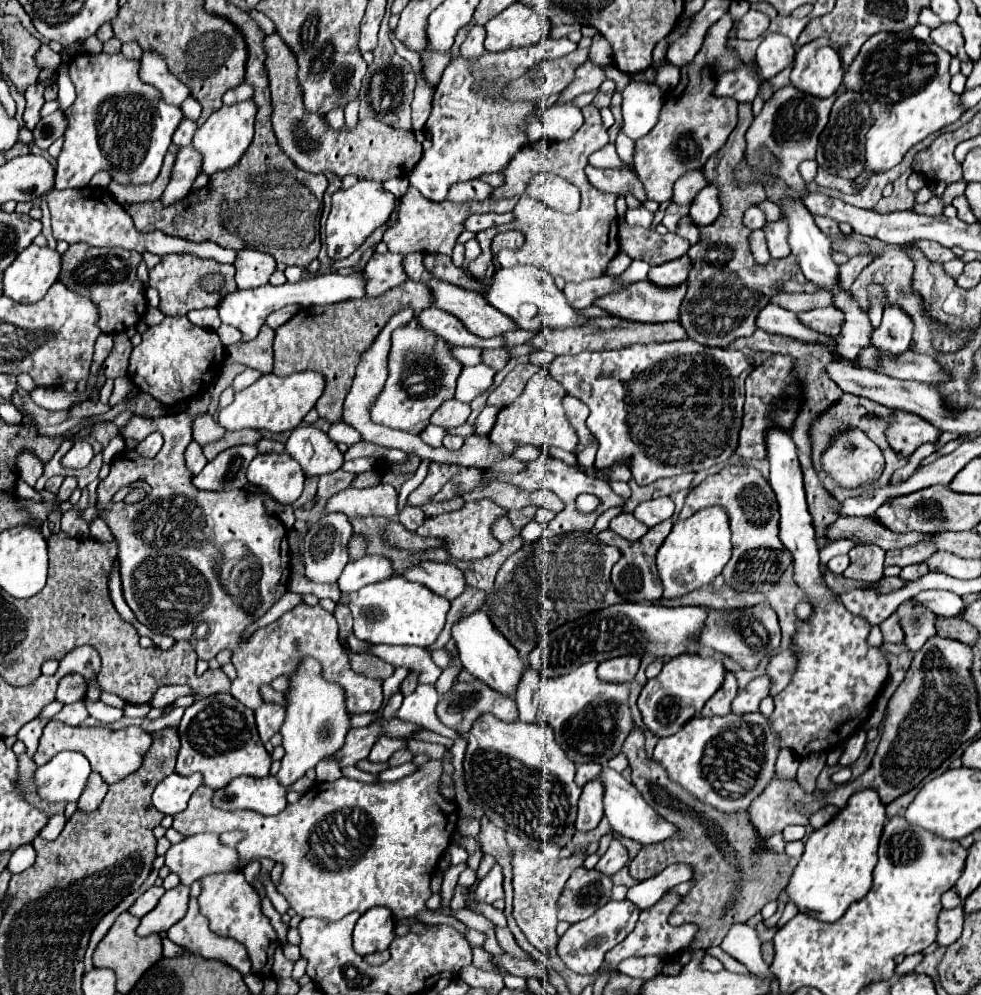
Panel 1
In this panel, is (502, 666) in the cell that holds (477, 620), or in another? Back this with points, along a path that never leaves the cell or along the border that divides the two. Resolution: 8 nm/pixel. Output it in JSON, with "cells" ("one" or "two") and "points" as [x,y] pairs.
{"cells":"one","points":[[497,666]]}

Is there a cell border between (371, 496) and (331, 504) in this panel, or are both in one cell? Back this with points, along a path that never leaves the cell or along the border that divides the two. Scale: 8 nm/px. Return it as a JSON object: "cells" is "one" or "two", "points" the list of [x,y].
{"cells":"one","points":[[351,502]]}

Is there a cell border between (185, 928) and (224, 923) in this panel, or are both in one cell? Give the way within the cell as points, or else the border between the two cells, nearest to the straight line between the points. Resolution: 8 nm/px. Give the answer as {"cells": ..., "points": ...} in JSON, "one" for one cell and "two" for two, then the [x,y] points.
{"cells":"two","points":[[197,899],[200,913],[207,917],[209,928],[216,935],[234,938],[236,941],[243,943],[243,946],[246,946],[255,974]]}

